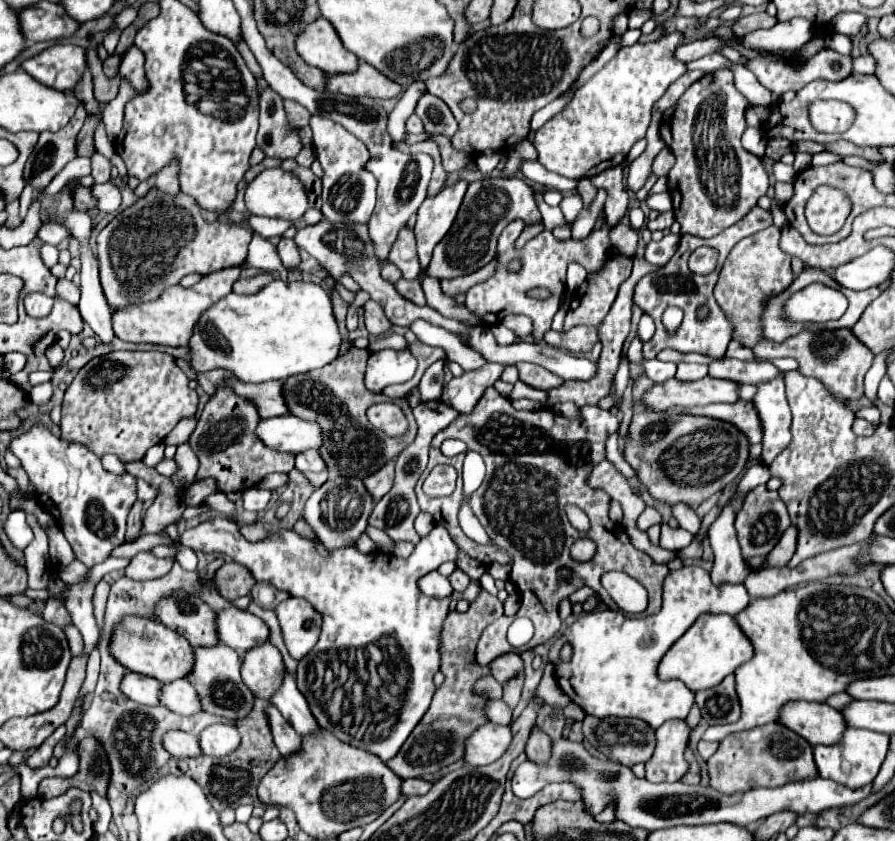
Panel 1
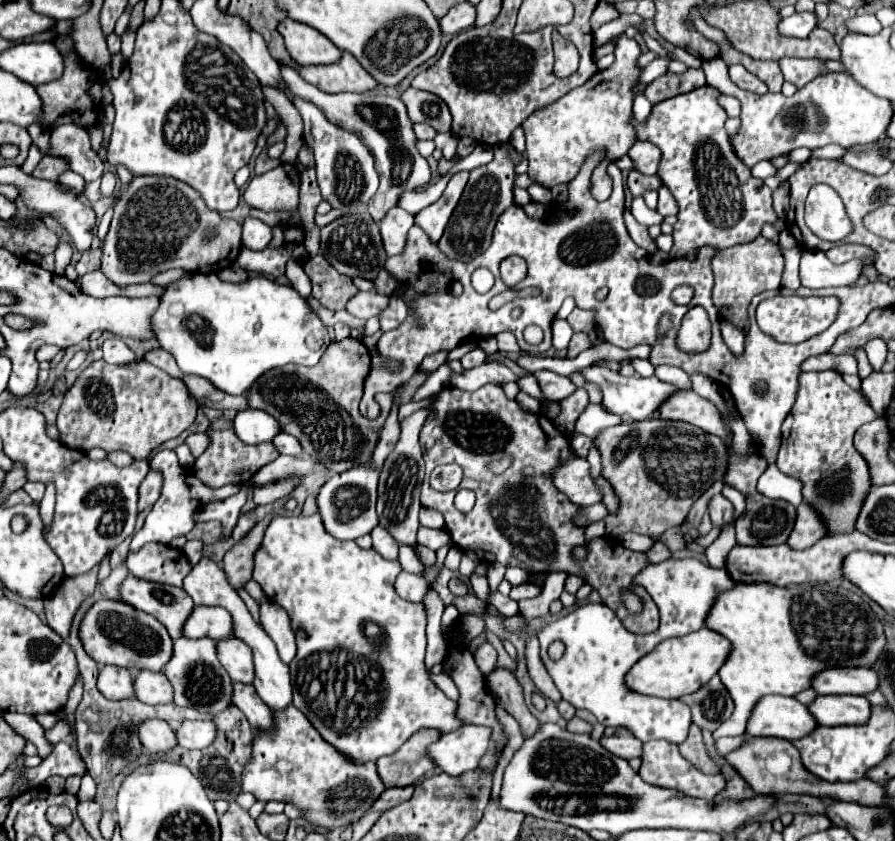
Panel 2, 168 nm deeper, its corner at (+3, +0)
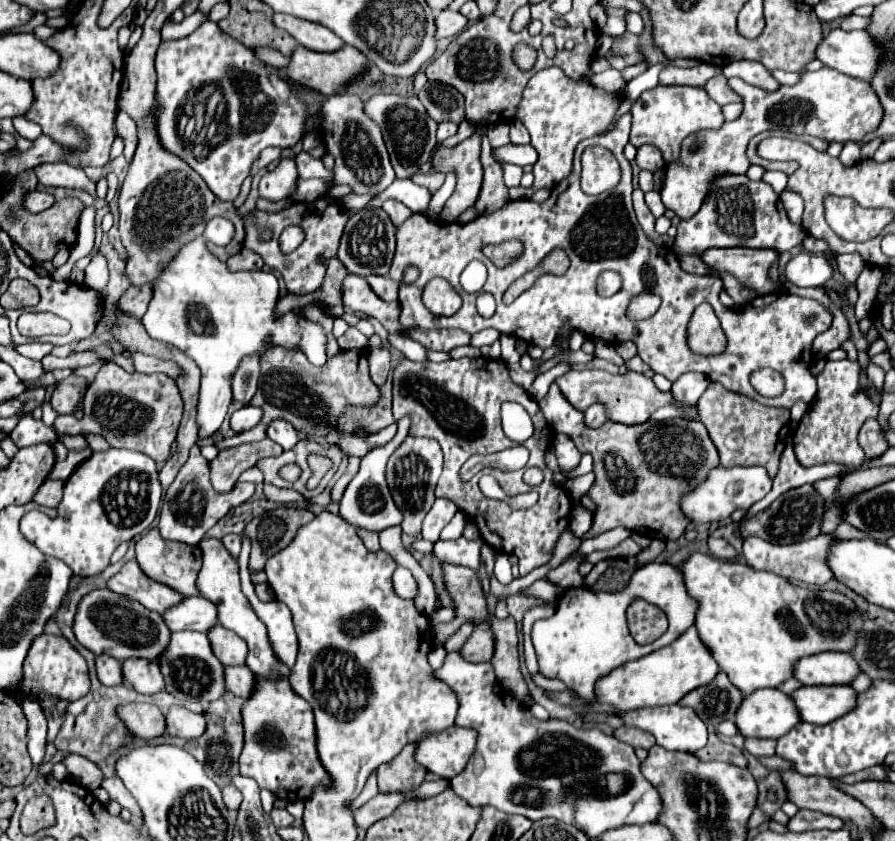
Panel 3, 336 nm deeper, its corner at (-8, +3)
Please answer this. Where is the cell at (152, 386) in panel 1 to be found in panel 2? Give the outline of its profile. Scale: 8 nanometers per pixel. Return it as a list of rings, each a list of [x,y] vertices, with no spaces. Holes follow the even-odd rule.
[[[97,360],[89,364],[67,390],[57,414],[57,428],[69,448],[125,450],[135,460],[141,460],[149,458],[163,442],[187,430],[195,414],[197,404],[189,400],[185,384],[165,376],[159,368],[145,364],[145,360],[141,360],[141,364],[125,364],[125,368],[113,368],[105,364],[105,360]]]

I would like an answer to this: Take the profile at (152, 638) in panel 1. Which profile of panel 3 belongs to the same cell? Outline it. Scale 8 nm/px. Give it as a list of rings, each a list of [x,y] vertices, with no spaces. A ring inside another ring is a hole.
[[[98,589],[80,601],[74,619],[74,635],[94,655],[104,653],[120,661],[126,661],[128,657],[158,661],[160,653],[168,647],[172,631],[164,625],[164,617],[160,613],[154,613],[124,595],[116,595],[110,589]]]

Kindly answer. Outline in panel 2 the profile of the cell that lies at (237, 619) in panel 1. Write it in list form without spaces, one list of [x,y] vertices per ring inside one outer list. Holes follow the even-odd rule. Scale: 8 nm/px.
[[[195,606],[189,614],[189,618],[183,624],[181,634],[185,638],[213,638],[223,640],[225,636],[231,636],[233,624],[229,612],[223,608],[209,608],[209,606]]]

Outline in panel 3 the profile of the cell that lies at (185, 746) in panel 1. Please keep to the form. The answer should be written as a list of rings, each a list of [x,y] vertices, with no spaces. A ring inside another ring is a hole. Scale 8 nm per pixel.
[[[128,703],[118,709],[118,715],[124,721],[124,725],[144,741],[152,741],[166,735],[164,713],[154,705]]]

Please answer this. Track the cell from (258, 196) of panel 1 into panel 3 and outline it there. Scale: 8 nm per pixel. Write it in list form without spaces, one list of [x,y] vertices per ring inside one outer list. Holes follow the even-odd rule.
[[[282,159],[274,171],[268,171],[258,185],[260,197],[268,201],[282,201],[294,195],[298,181],[298,171],[294,159]]]

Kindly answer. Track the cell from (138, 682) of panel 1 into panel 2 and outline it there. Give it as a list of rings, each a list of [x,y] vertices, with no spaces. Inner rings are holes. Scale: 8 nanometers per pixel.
[[[101,666],[97,678],[99,692],[109,700],[133,698],[133,676],[127,668],[119,666]]]

